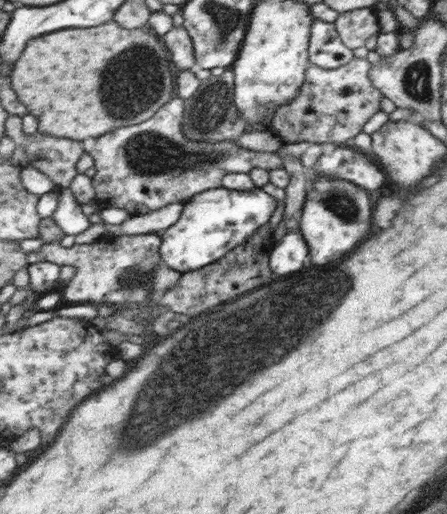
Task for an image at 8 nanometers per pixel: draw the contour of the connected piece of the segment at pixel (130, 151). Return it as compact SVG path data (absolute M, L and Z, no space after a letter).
M175 97L158 109L148 120L136 125L128 125L122 129L114 129L114 133L106 133L106 137L95 137L92 149L86 153L92 157L95 173L92 180L94 201L97 207L118 207L124 209L128 216L145 215L171 203L178 203L205 189L221 186L221 181L229 173L248 173L252 167L260 169L282 168L282 158L275 152L248 151L236 145L236 141L190 141L183 132L181 121L184 115L184 100Z

